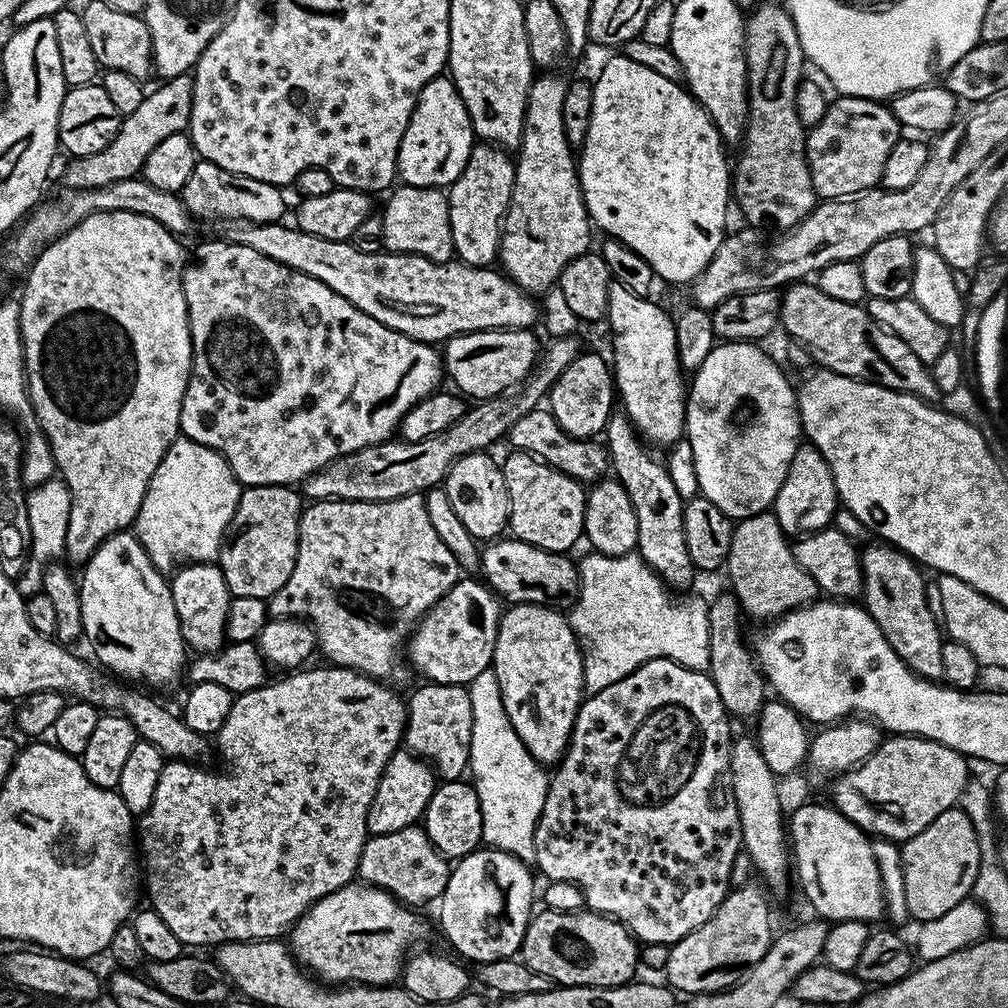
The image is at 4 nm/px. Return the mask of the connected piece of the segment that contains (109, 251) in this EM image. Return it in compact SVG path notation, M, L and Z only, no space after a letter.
M95 212L90 214L78 226L62 234L57 240L47 244L39 256L27 269L28 281L24 284L24 296L20 302L20 337L24 347L24 378L28 389L28 401L32 403L32 412L36 416L39 431L48 440L48 449L56 463L56 472L68 488L68 525L63 555L68 556L67 563L83 566L115 532L131 529L136 523L136 515L142 506L142 498L154 478L154 470L162 462L166 450L180 436L180 411L182 398L192 369L192 339L188 325L188 307L184 293L184 266L186 252L177 237L162 222L146 218L146 214L129 212Z

